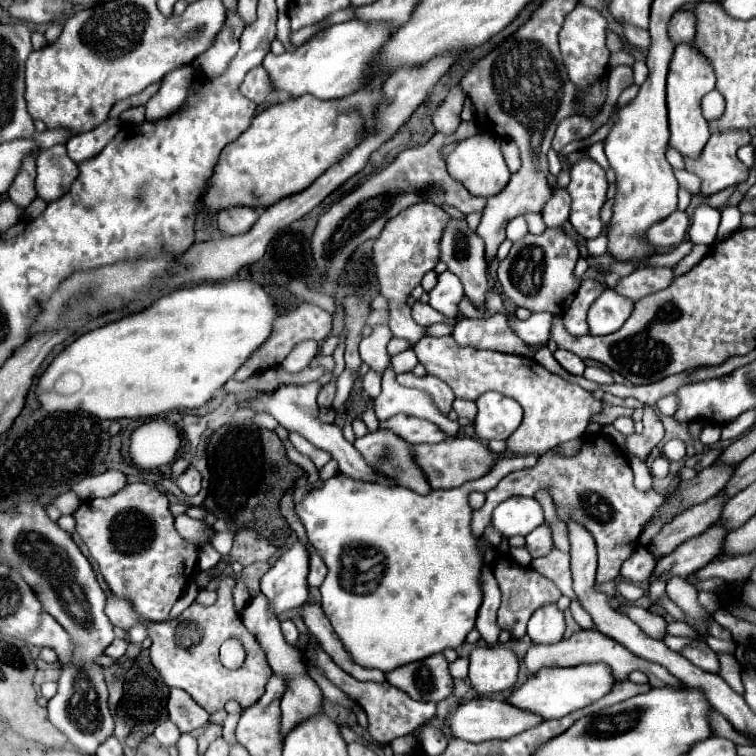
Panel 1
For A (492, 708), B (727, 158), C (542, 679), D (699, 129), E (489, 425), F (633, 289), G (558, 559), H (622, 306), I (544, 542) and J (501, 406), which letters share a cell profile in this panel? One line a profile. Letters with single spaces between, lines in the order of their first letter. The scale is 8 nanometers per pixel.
A
B
C
D
E J
F
G
H
I

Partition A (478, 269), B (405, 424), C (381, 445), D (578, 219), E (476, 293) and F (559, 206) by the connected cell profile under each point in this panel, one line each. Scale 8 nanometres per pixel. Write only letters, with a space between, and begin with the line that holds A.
A E
B
C
D
F

